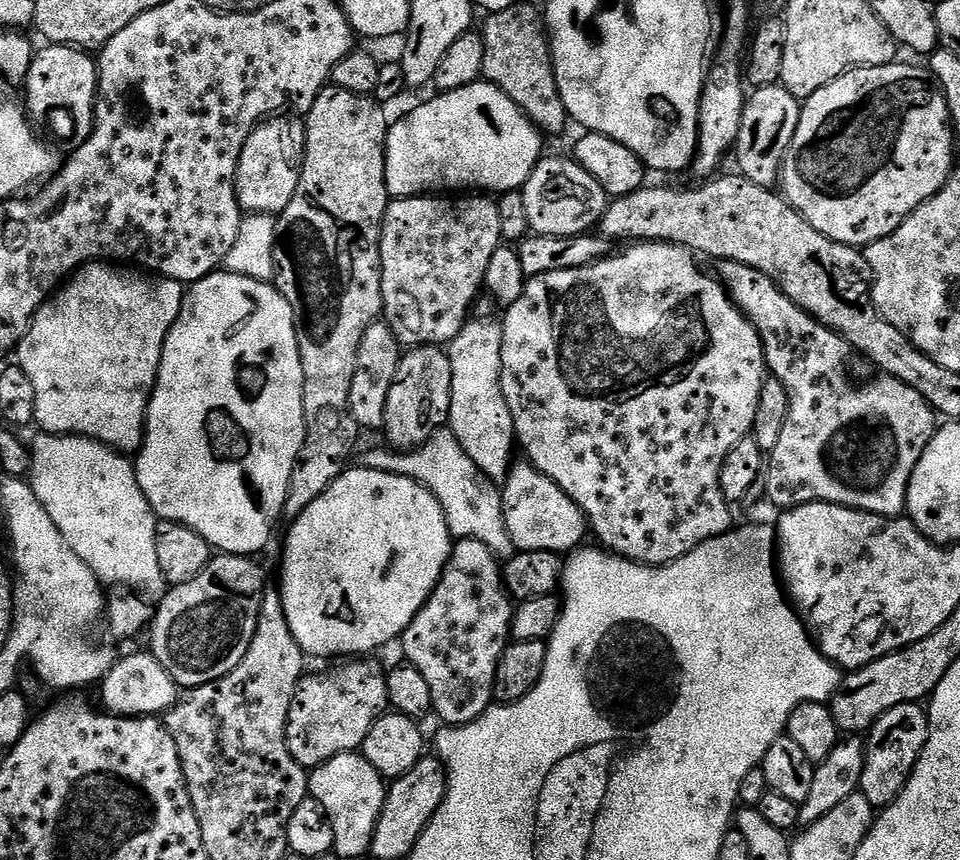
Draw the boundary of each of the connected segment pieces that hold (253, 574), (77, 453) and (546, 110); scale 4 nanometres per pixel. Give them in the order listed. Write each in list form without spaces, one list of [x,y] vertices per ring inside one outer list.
[[[213,555],[212,561],[204,567],[202,574],[198,574],[198,578],[190,578],[190,582],[169,587],[159,597],[160,605],[155,605],[150,625],[150,651],[152,657],[163,666],[166,674],[170,674],[170,678],[181,689],[200,688],[204,684],[220,680],[226,674],[230,674],[230,670],[234,670],[234,666],[242,662],[246,650],[250,650],[266,587],[264,572],[256,562],[247,556]]]
[[[40,434],[36,441],[31,441],[30,448],[32,489],[34,494],[38,494],[38,502],[46,506],[46,514],[50,514],[54,526],[62,530],[62,538],[66,538],[70,550],[74,550],[74,554],[78,554],[78,558],[82,558],[82,562],[86,562],[86,566],[94,570],[101,585],[113,584],[116,590],[131,590],[136,594],[153,596],[152,598],[159,597],[165,591],[166,585],[162,566],[158,566],[158,517],[153,512],[146,494],[142,494],[142,486],[138,486],[135,463],[125,453],[88,436]]]
[[[517,2],[506,10],[491,13],[487,19],[484,28],[482,27],[483,79],[501,88],[545,137],[558,135],[570,124],[570,117],[562,102],[562,94],[558,94],[558,82],[552,65],[552,49],[543,11],[532,4]]]

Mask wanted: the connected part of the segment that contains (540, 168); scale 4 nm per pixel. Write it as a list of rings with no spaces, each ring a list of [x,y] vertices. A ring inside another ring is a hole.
[[[545,155],[523,186],[528,227],[538,236],[582,236],[591,233],[606,214],[610,198],[586,170],[571,158]]]

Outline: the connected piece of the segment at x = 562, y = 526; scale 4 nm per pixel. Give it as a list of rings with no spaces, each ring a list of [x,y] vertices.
[[[516,462],[508,469],[508,477],[502,482],[500,501],[504,507],[504,525],[513,549],[522,552],[568,554],[579,549],[585,543],[584,535],[589,535],[588,519],[584,517],[584,511],[576,505],[574,498],[565,494],[558,482],[546,478],[546,474],[542,474],[530,463]]]

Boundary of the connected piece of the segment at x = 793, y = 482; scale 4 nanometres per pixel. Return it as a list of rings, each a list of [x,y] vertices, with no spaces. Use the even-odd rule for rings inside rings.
[[[733,260],[719,261],[718,268],[718,279],[725,292],[758,330],[767,371],[786,386],[790,398],[786,426],[782,426],[782,434],[778,434],[778,446],[774,446],[767,457],[766,471],[762,476],[766,500],[768,496],[776,510],[826,502],[879,516],[899,517],[908,502],[908,483],[914,474],[914,466],[918,466],[937,430],[937,413],[918,390],[910,390],[910,386],[892,376],[880,374],[869,384],[855,384],[848,373],[848,363],[854,359],[852,347],[837,332],[819,324],[809,312],[803,312],[797,304],[790,302],[780,287],[766,278],[766,274]]]

